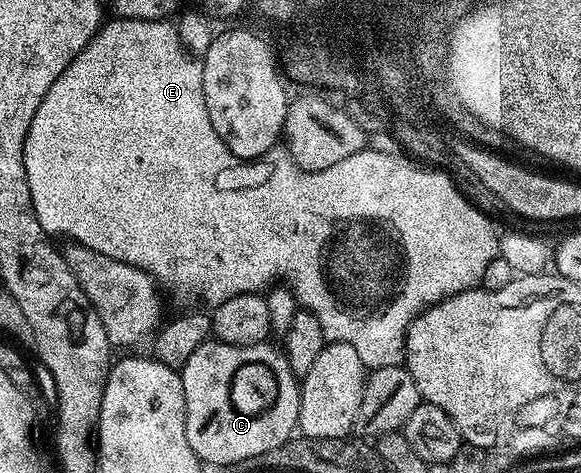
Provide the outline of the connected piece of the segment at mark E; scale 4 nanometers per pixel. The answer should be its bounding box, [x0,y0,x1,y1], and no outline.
[25,19,501,369]

